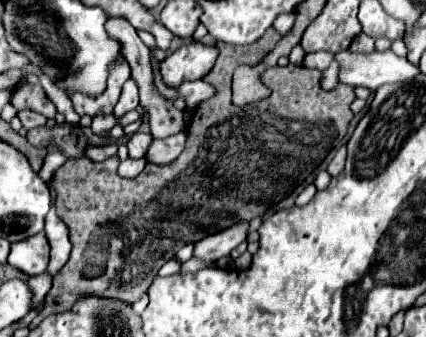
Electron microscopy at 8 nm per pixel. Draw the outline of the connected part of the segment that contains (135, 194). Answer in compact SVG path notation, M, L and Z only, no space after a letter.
M272 28L260 40L248 46L216 42L220 56L216 66L204 76L204 80L216 88L216 96L202 102L194 110L192 122L188 126L186 148L174 162L164 166L148 162L144 172L132 180L120 178L116 174L116 156L96 164L88 158L68 160L62 168L58 168L52 182L58 194L56 212L58 218L68 226L72 252L64 268L52 280L52 288L46 294L44 314L70 310L76 296L84 294L112 296L134 304L148 292L160 266L168 262L180 246L198 242L238 222L250 222L256 216L264 216L268 208L276 206L280 200L292 194L294 188L300 186L324 162L328 152L342 142L352 120L350 104L356 96L350 86L340 84L330 92L320 90L320 70L306 70L294 64L284 68L266 68L262 82L270 82L270 98L252 106L252 110L258 112L248 112L248 106L232 108L230 86L234 68L240 64L254 66L262 62L264 56L272 50L264 44L276 44L278 40L280 34Z

